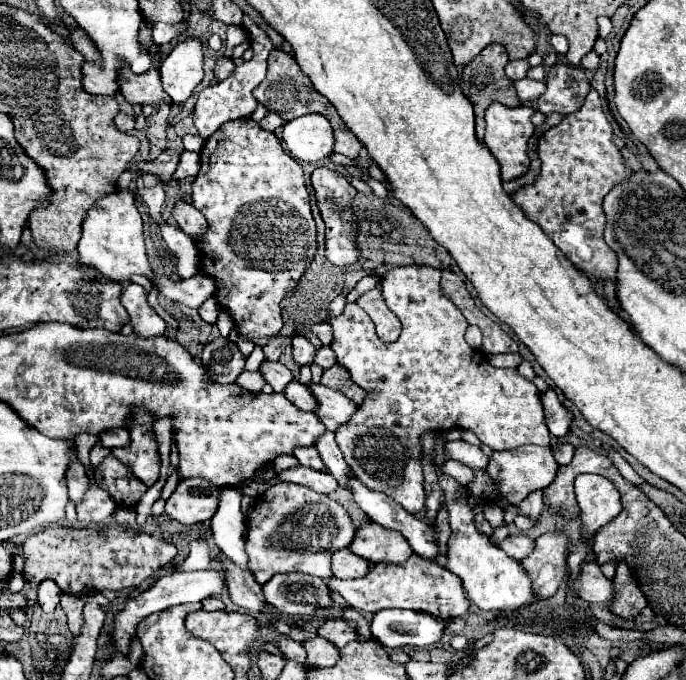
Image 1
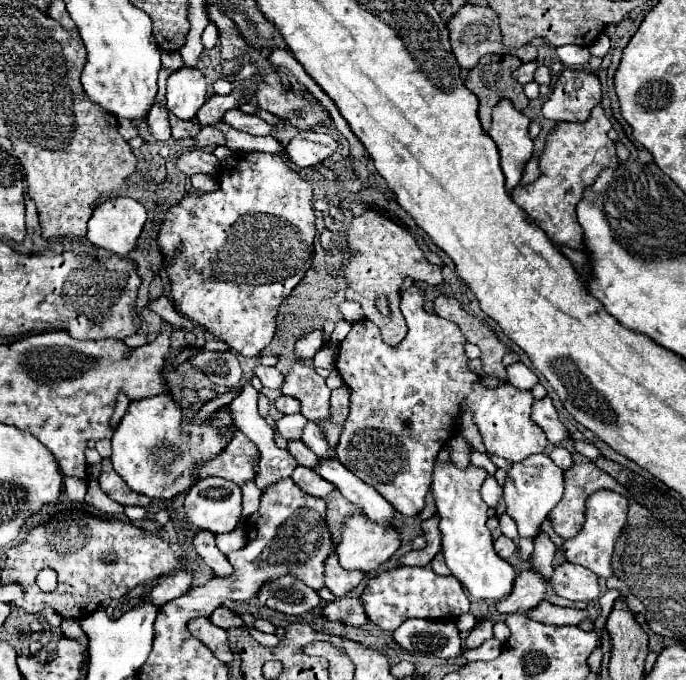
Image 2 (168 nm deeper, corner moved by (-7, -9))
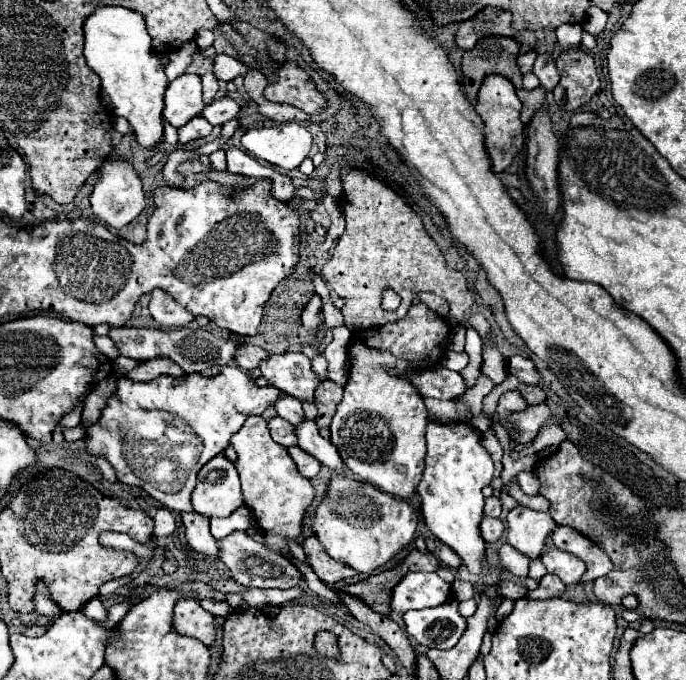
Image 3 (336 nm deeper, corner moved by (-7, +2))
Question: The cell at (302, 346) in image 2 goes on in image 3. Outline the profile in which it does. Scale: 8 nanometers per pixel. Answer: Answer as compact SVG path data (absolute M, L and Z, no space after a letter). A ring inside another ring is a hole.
M315 295L313 301L309 301L309 305L305 305L301 321L303 321L303 327L311 333L317 333L321 329L323 319L321 319L321 297L319 295Z

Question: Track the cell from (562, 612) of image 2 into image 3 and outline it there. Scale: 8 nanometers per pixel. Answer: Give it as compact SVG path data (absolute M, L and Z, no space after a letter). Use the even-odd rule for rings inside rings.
M501 581L501 589L499 589L499 591L501 591L503 597L509 597L509 599L513 599L513 601L527 597L525 585L521 585L521 583L517 583L517 581Z

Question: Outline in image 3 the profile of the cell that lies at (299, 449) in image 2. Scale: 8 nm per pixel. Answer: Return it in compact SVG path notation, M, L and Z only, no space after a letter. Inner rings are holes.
M273 417L273 419L269 419L269 431L271 431L271 437L275 443L279 443L283 447L297 445L295 427L289 425L289 421L285 421L281 417Z

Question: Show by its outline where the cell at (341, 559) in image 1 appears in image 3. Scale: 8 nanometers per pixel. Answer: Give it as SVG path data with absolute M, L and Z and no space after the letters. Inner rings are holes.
M307 537L303 541L303 549L307 553L307 559L309 559L311 569L317 573L317 577L327 587L333 587L335 583L339 583L343 579L349 579L349 577L357 577L359 575L355 569L349 569L349 565L341 565L339 561L335 561L333 557L329 557L317 537Z

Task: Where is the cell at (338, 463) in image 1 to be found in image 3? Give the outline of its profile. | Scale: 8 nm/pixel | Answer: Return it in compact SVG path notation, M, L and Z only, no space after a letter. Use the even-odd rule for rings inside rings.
M283 393L283 397L277 401L275 409L277 409L279 417L287 419L287 421L293 423L293 425L299 425L301 421L305 421L301 401L293 401L293 397L285 397L285 393Z

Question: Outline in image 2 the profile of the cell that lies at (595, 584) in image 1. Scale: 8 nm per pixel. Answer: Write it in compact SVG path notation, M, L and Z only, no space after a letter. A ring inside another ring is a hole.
M569 562L555 568L553 576L549 578L549 584L559 596L563 596L567 600L589 602L589 600L597 600L601 596L597 576L591 570L587 570L585 566L577 566L577 564L569 564Z

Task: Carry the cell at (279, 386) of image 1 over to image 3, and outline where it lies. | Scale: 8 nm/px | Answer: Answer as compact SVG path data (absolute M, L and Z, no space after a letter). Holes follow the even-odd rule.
M245 345L245 347L239 347L237 349L237 357L235 361L239 363L241 369L245 371L253 371L253 369L259 369L261 361L267 359L267 351L261 349L261 347L255 347L255 345Z

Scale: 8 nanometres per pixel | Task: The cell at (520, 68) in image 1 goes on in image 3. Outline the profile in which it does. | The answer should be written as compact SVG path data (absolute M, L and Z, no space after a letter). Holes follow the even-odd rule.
M529 51L529 53L525 53L525 55L519 55L519 57L517 57L517 67L519 67L519 71L521 71L521 73L531 71L531 67L533 67L533 63L535 63L535 57L537 57L535 51Z

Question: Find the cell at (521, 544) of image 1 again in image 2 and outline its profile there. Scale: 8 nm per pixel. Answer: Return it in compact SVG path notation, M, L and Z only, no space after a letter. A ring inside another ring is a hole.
M499 536L497 540L493 540L493 546L495 546L495 552L497 552L497 556L501 556L503 560L509 560L513 554L515 554L515 550L517 550L517 546L515 546L515 542L511 542L507 536Z

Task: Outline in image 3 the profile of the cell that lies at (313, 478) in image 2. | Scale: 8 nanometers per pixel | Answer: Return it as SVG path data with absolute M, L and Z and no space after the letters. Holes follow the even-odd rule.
M289 447L287 451L289 451L291 459L295 461L295 465L297 465L299 473L301 473L303 477L313 479L313 477L317 477L317 475L319 475L321 465L319 465L319 461L317 461L317 459L309 457L309 453L305 453L305 451L303 451L303 449L299 449L299 447Z

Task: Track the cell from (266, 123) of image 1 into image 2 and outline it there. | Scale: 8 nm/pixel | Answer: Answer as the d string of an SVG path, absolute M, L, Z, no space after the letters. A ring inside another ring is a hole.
M235 108L233 112L225 112L225 124L253 136L267 136L271 132L271 126L265 120L261 120L255 114L243 114L241 110Z

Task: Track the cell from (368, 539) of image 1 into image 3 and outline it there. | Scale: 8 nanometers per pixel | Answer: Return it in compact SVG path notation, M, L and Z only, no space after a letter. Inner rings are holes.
M335 475L311 527L333 559L359 569L359 573L373 573L413 539L417 521L419 515L407 501L383 493L369 483Z

